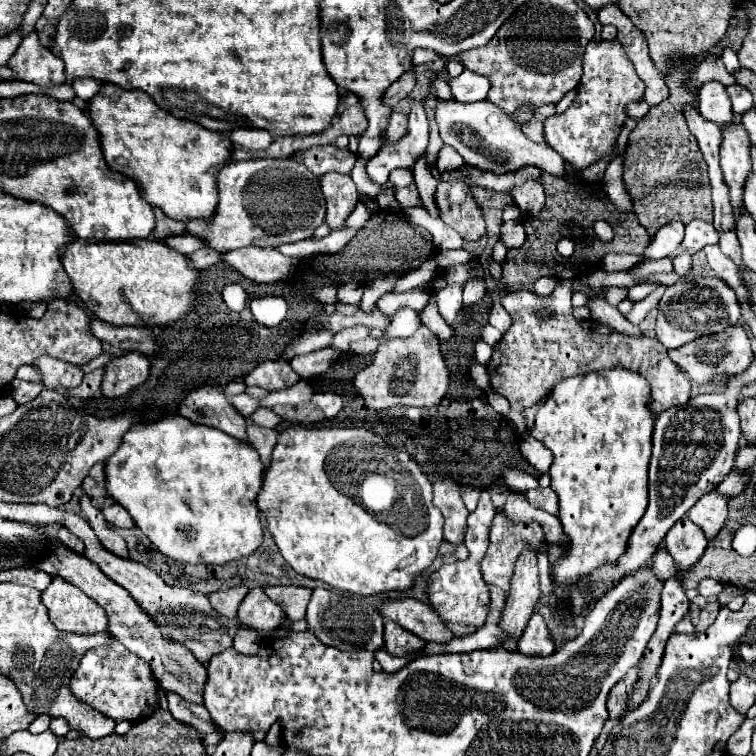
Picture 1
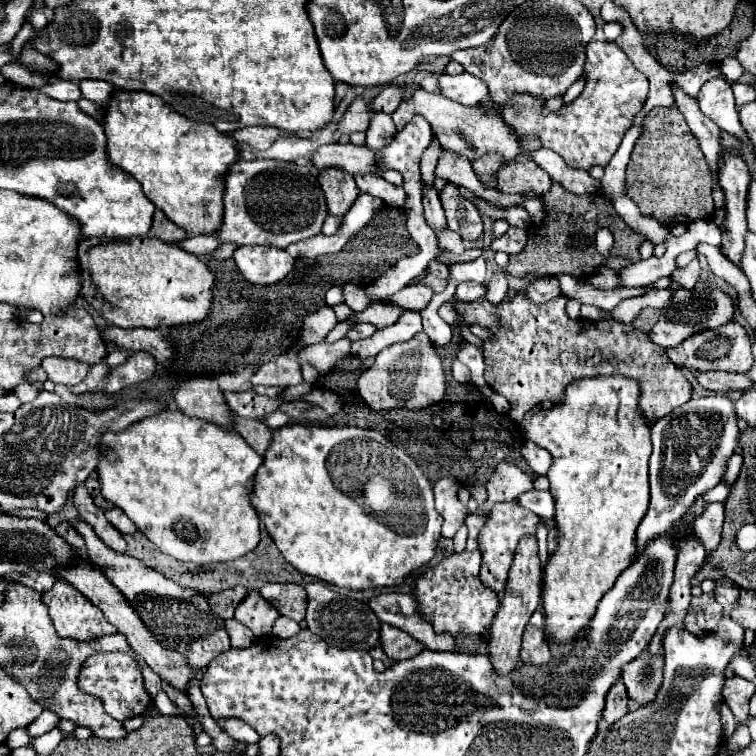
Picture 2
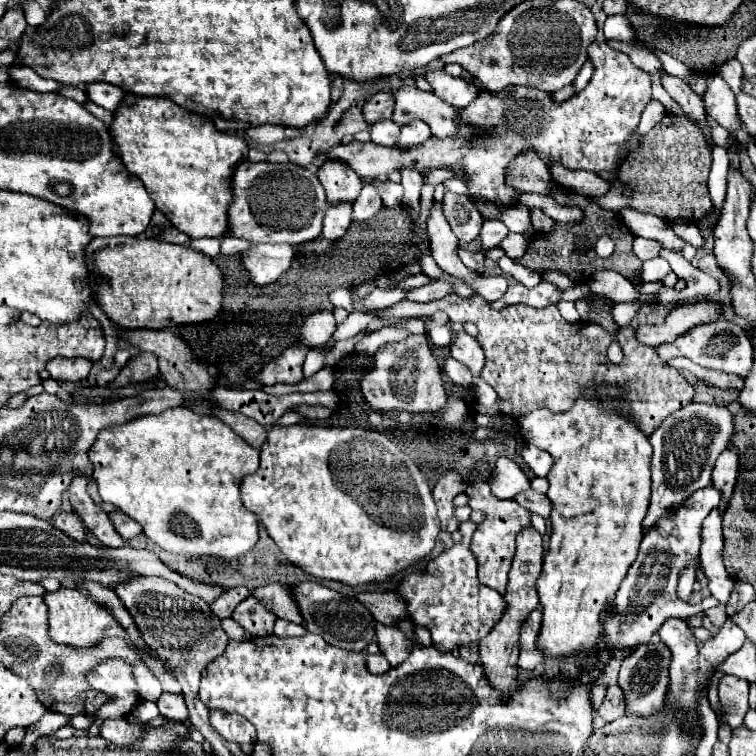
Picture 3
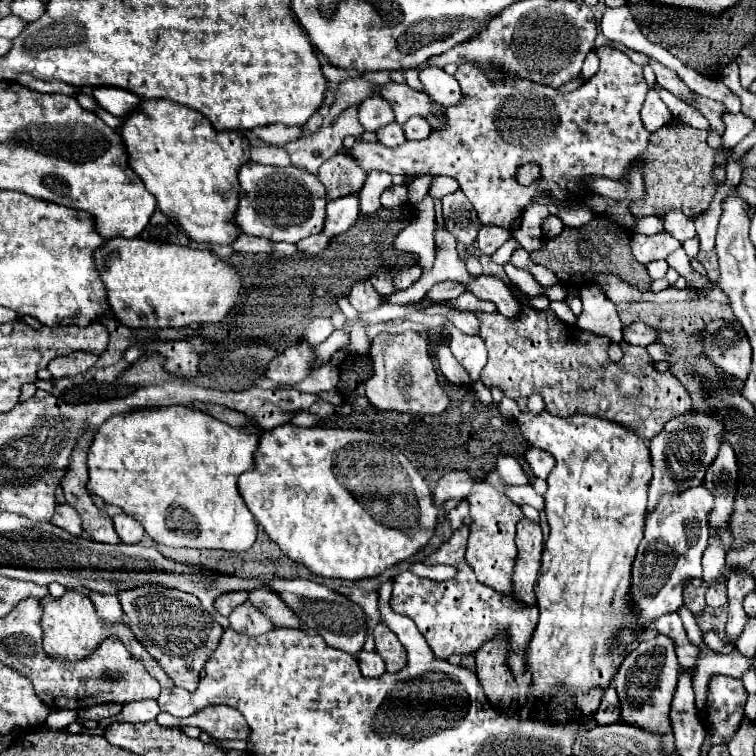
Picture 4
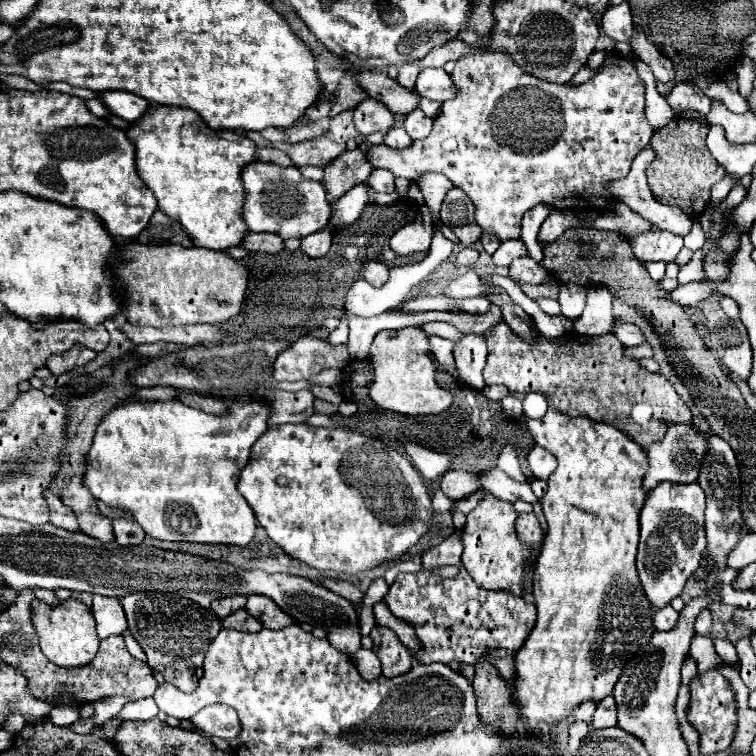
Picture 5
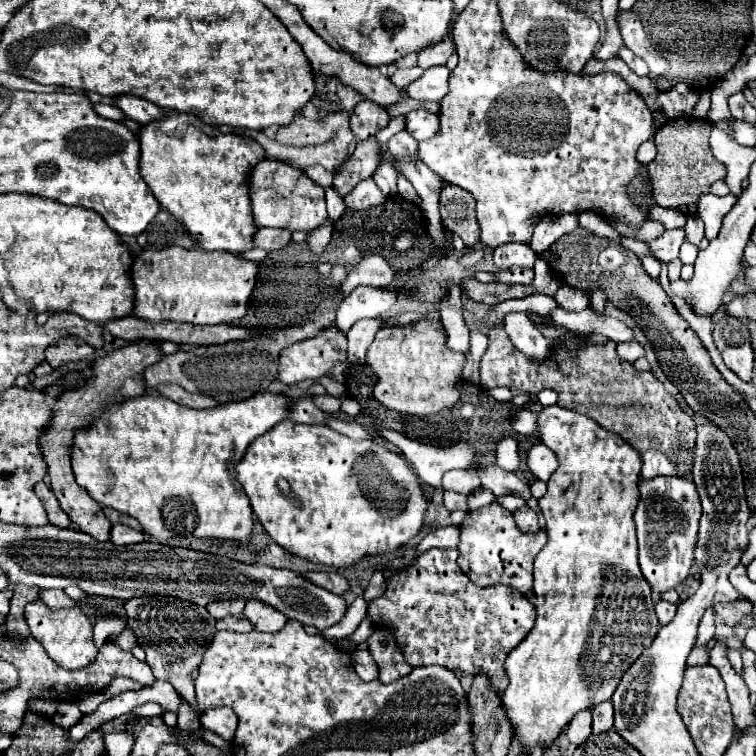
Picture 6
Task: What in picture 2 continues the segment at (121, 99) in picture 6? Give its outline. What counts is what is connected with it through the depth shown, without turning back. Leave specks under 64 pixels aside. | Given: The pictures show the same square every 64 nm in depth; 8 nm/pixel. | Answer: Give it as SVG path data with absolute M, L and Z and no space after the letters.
M84 80L78 86L80 86L80 92L82 92L82 98L92 100L98 106L104 106L114 92L114 86L108 84L108 82L102 82L102 80Z

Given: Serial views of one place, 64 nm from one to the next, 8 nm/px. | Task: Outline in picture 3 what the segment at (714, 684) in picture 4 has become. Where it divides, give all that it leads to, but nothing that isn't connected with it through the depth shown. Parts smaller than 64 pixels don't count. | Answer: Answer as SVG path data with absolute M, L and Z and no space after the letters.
M724 676L718 684L718 696L724 706L724 722L732 728L742 726L744 714L748 712L748 684L736 676Z

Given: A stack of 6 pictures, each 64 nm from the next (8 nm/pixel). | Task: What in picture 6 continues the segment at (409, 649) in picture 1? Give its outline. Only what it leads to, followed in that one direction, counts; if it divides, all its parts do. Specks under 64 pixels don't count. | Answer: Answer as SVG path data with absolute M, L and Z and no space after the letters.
M374 628L374 632L368 638L368 644L370 644L370 648L368 648L370 654L378 662L378 668L380 668L378 680L382 684L394 682L412 672L412 666L404 664L400 646L396 644L396 640L392 640L390 632L382 632L380 628Z

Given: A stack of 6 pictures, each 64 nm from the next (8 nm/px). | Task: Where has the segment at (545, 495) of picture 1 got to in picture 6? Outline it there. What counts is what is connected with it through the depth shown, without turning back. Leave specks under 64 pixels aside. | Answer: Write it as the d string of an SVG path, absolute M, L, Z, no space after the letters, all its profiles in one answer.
M488 466L488 468L480 468L478 470L478 478L482 482L484 488L488 488L494 496L520 496L524 500L532 498L528 484L514 472L506 472L498 466Z

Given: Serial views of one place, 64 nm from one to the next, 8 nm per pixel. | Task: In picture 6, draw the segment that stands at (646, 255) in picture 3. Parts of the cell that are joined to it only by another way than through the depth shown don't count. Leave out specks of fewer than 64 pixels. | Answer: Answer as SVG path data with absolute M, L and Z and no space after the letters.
M678 228L676 230L666 230L656 240L646 242L646 246L650 250L648 256L652 256L652 258L668 264L668 262L672 262L672 260L678 258L678 250L680 250L682 242L684 242L684 230L678 230Z

